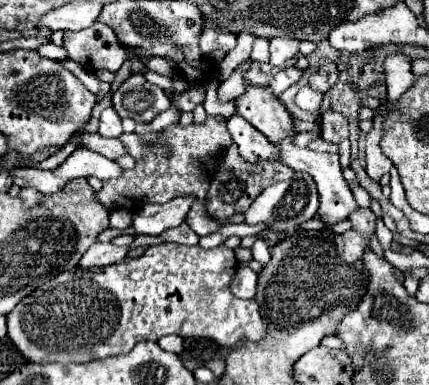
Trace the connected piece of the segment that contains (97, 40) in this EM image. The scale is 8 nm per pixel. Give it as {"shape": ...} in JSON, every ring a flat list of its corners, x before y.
{"shape":[[100,21,82,31,66,31,64,47,68,51,68,59,90,73,98,69,116,73,126,59,126,49,116,39,114,31]]}

